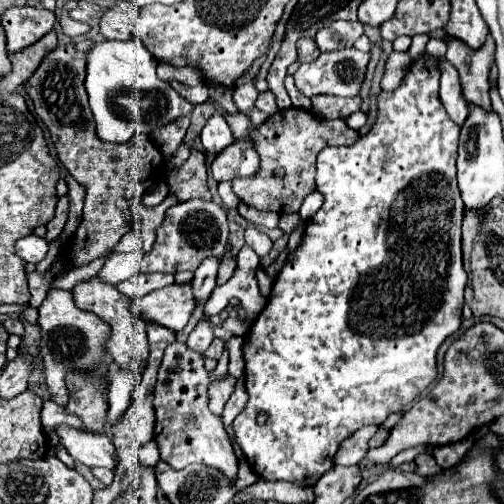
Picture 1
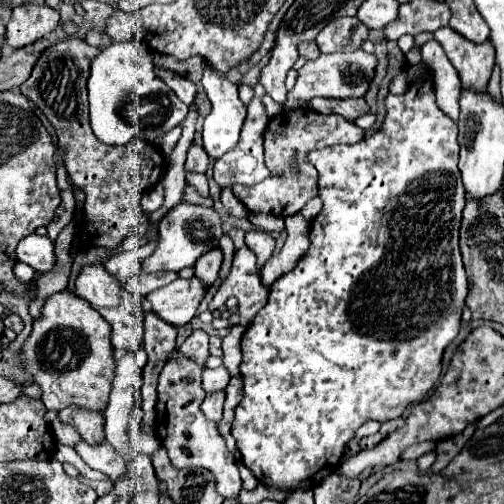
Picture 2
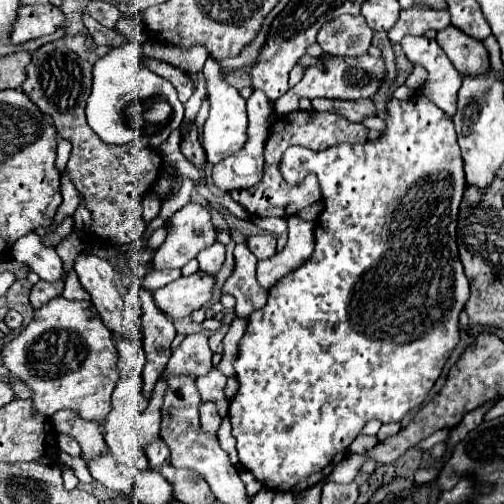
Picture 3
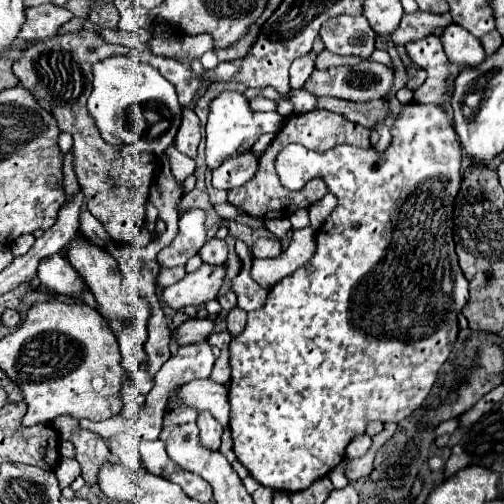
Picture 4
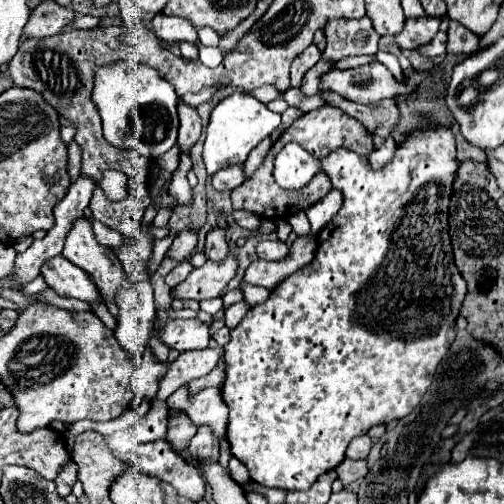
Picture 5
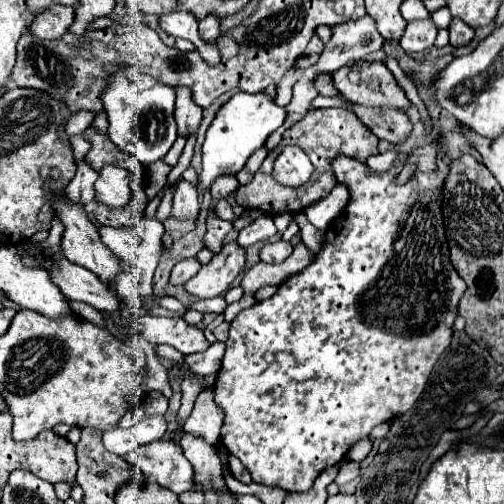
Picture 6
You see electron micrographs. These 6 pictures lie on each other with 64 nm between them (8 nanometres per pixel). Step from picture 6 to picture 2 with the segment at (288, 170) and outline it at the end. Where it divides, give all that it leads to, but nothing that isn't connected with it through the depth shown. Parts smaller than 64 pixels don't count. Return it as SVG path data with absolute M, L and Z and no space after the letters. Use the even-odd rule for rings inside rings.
M426 70L420 78L408 84L404 94L388 94L386 100L386 116L376 132L358 144L352 146L328 146L322 150L312 151L308 156L318 170L318 192L324 202L318 216L310 222L310 248L298 260L292 272L280 276L270 286L268 304L256 314L254 322L246 328L242 336L242 380L244 380L244 398L236 408L236 416L232 422L232 436L236 438L238 450L242 454L244 466L252 470L252 474L266 486L282 486L288 490L312 490L328 472L338 468L338 462L344 454L346 444L354 436L354 432L368 420L388 422L392 418L400 418L404 410L420 402L426 392L438 380L442 366L444 348L456 338L460 330L460 318L464 300L468 296L468 280L458 248L458 230L462 220L462 210L466 204L464 188L460 188L460 172L458 172L458 126L450 120L436 104L432 74Z

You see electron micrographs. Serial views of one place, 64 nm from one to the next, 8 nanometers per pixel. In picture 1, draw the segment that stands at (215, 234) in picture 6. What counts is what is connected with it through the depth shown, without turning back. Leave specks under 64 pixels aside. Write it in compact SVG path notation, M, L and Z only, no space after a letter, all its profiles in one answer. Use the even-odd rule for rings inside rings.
M204 260L204 264L200 264L200 268L194 272L192 292L194 292L196 306L204 304L210 298L214 286L216 286L216 270L218 270L216 260Z

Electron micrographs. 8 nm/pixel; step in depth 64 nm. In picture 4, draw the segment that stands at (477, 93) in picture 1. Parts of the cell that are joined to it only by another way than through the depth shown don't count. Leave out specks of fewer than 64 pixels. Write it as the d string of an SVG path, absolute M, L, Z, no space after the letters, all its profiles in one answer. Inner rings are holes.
M458 24L446 26L440 40L448 60L458 64L460 68L478 68L486 60L480 40L470 32L464 32L464 28L460 28Z

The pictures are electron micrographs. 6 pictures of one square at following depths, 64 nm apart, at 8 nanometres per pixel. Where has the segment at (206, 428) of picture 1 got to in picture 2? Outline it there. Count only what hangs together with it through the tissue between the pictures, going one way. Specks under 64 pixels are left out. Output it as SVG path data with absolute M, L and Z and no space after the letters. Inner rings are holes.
M174 348L168 354L168 362L164 364L160 372L160 382L158 382L158 404L156 404L156 428L162 446L168 452L168 458L172 466L176 468L188 468L188 466L200 466L210 470L218 484L218 492L224 498L232 498L240 492L242 480L238 474L238 466L234 456L228 452L226 442L218 430L218 424L212 420L206 420L206 416L200 410L200 404L206 396L202 388L202 366L180 354L178 348Z

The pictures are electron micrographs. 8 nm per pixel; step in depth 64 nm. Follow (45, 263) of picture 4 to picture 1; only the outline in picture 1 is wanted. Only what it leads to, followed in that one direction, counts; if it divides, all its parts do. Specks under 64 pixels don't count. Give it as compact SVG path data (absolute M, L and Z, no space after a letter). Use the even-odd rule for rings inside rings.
M36 234L22 236L14 242L14 254L18 254L24 262L38 264L48 252L48 242Z

